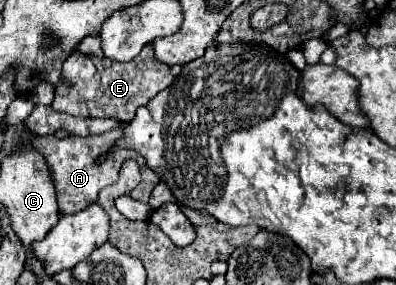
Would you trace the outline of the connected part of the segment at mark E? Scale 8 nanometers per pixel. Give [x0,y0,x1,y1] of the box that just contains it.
[53,45,173,121]

